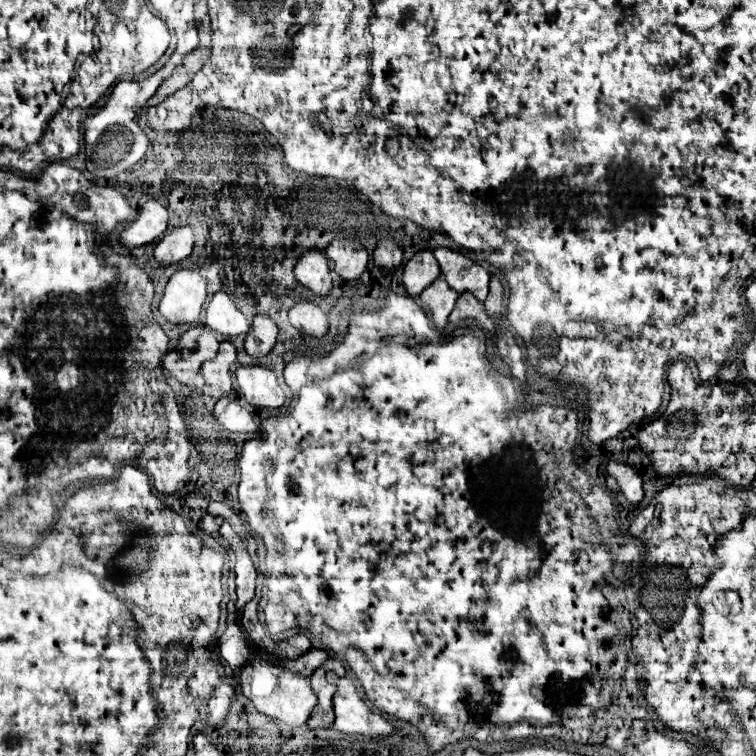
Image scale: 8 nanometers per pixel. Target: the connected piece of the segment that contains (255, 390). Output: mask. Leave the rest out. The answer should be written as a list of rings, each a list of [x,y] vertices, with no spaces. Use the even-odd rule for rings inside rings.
[[[240,367],[236,371],[240,393],[258,409],[280,409],[284,405],[284,391],[278,385],[276,373],[266,367]]]

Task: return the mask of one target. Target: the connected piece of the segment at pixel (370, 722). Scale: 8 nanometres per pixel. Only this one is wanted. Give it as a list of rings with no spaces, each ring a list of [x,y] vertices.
[[[340,677],[336,681],[334,693],[334,729],[348,735],[366,735],[366,737],[390,737],[392,725],[360,699],[352,679]]]

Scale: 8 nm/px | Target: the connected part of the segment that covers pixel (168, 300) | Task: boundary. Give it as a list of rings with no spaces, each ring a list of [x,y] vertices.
[[[178,267],[170,277],[160,301],[162,317],[172,325],[188,325],[198,321],[206,301],[206,281],[198,269]]]

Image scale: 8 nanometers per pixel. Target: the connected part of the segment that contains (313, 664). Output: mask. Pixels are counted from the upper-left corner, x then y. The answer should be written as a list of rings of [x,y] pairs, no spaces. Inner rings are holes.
[[[312,649],[312,651],[304,653],[302,657],[308,657],[308,677],[310,677],[328,659],[328,653],[322,649]]]

